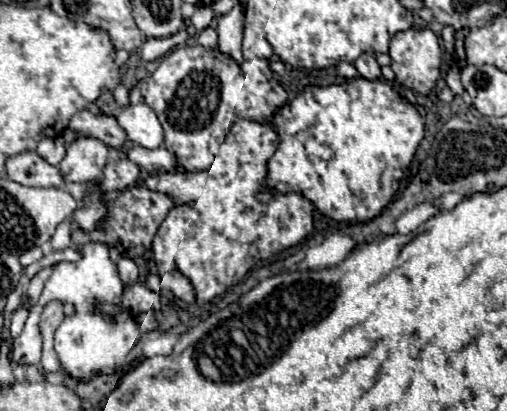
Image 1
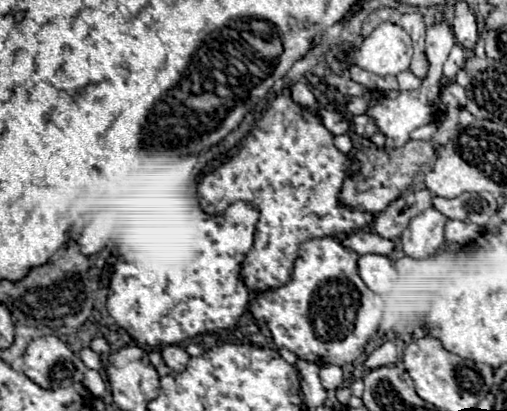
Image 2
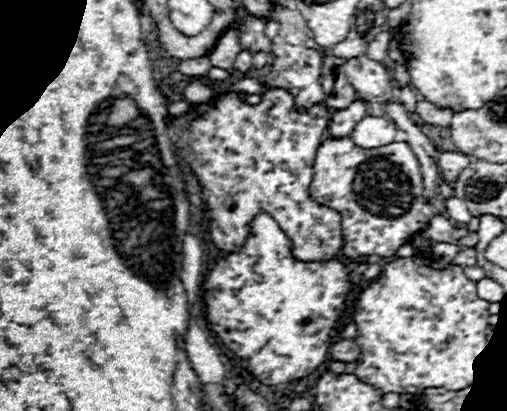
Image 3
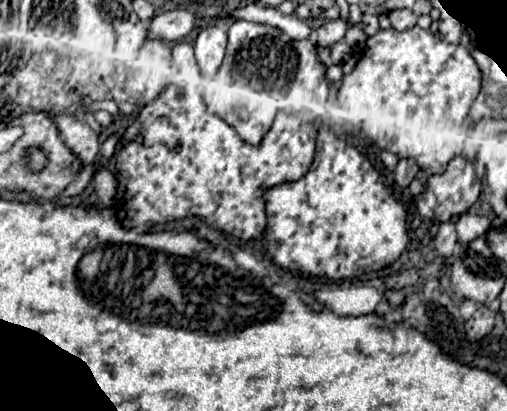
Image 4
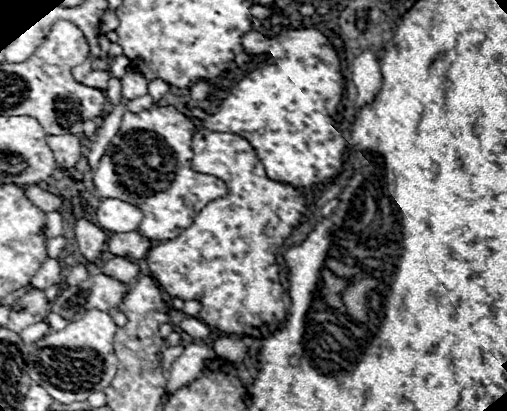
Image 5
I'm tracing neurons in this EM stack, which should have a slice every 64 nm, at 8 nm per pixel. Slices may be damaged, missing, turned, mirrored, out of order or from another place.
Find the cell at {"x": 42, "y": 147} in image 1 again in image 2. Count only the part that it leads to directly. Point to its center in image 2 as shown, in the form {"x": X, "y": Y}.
{"x": 456, "y": 231}

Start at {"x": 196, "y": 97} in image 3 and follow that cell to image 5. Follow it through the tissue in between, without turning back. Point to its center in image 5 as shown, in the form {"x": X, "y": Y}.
{"x": 235, "y": 350}

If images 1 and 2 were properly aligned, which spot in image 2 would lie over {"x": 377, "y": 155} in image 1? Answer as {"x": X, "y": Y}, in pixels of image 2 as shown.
{"x": 145, "y": 272}

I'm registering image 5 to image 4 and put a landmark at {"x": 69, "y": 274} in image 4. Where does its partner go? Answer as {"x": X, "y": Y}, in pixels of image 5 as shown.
{"x": 329, "y": 386}

